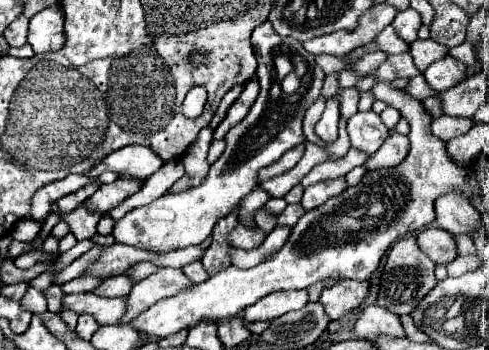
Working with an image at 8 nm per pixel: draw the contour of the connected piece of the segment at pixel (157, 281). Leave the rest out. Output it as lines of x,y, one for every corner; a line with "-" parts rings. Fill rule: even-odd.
159,268
159,272
147,276
145,280
133,284
129,292
129,302
125,310
125,318
121,318
119,324
129,324
141,310
147,310
155,302
169,298
173,294
179,294
181,290
187,290
191,286
189,278
185,278
181,268

